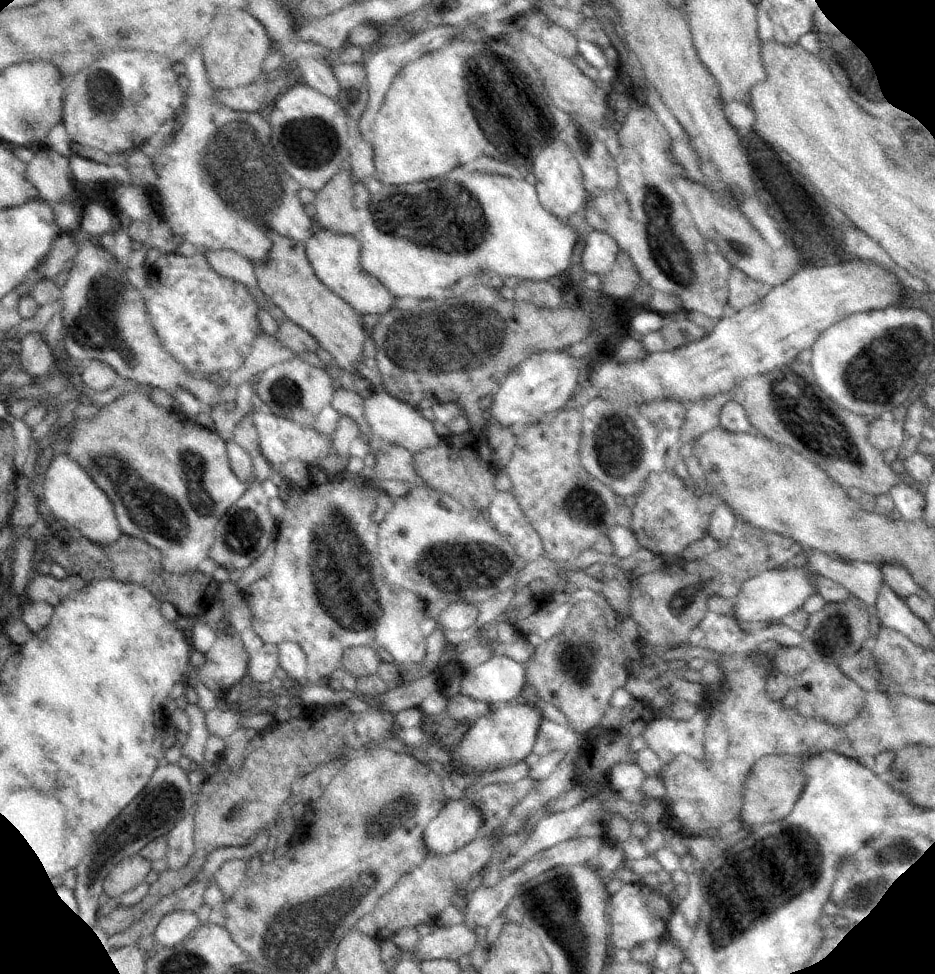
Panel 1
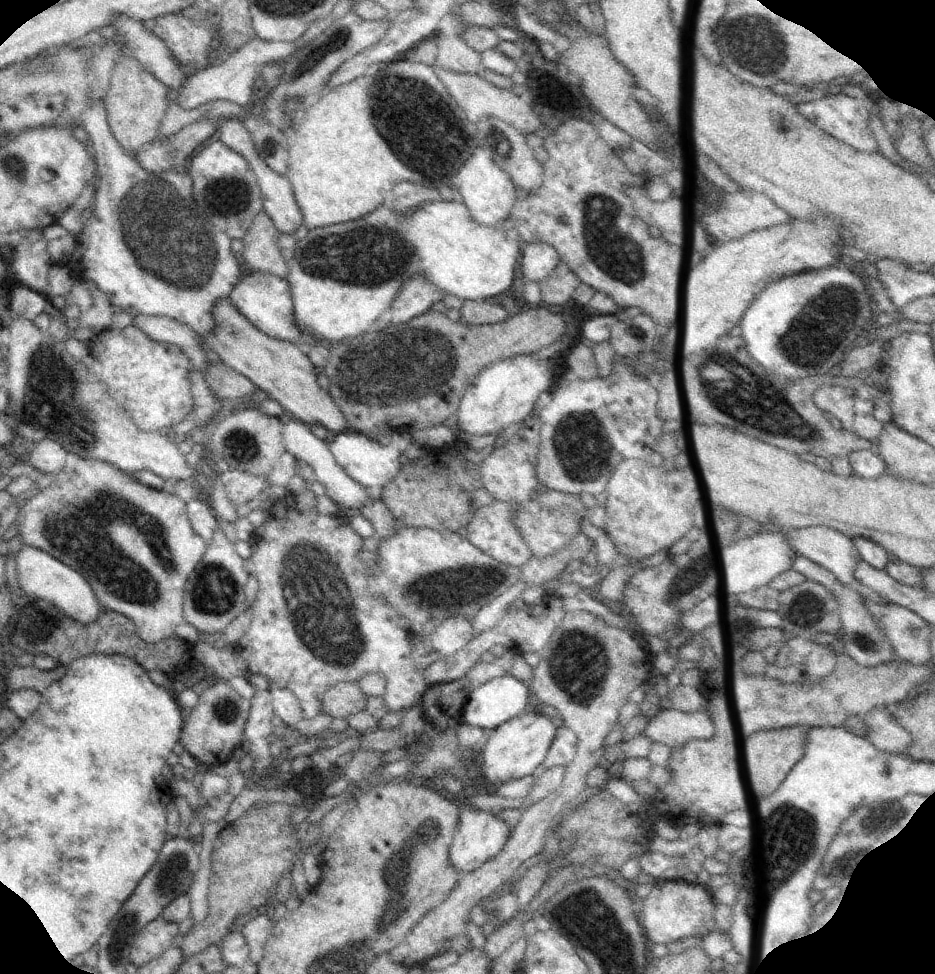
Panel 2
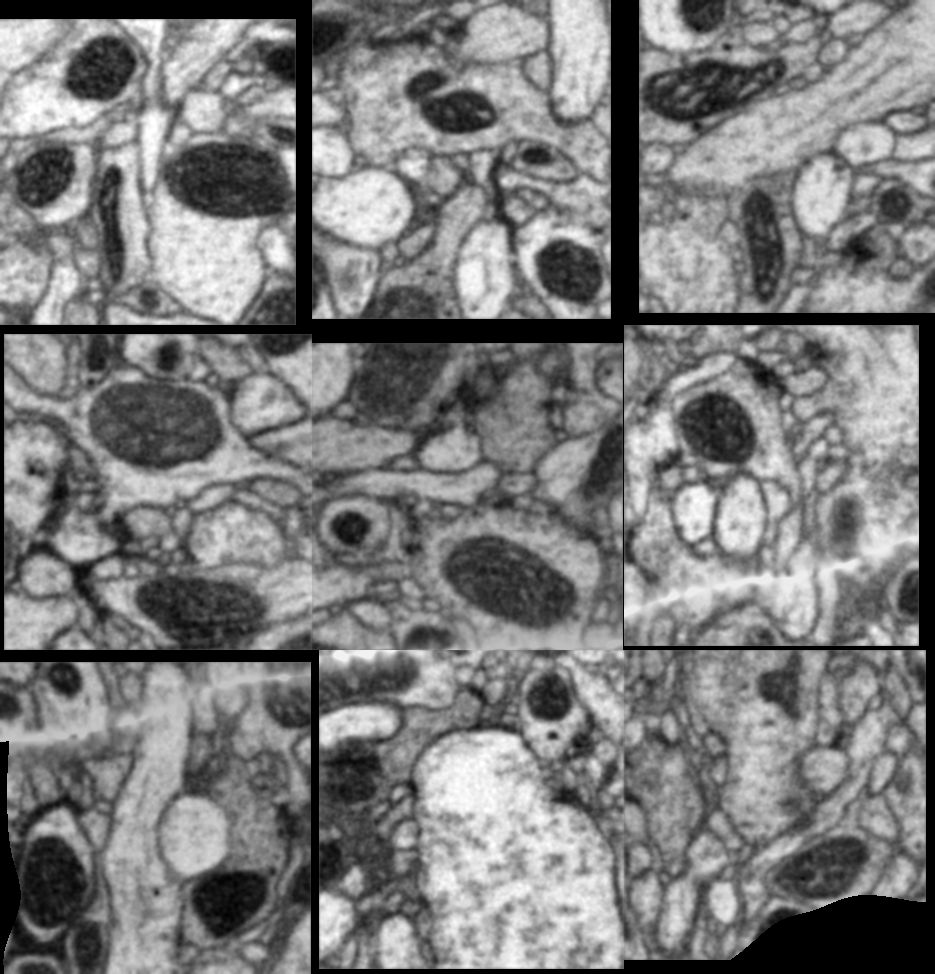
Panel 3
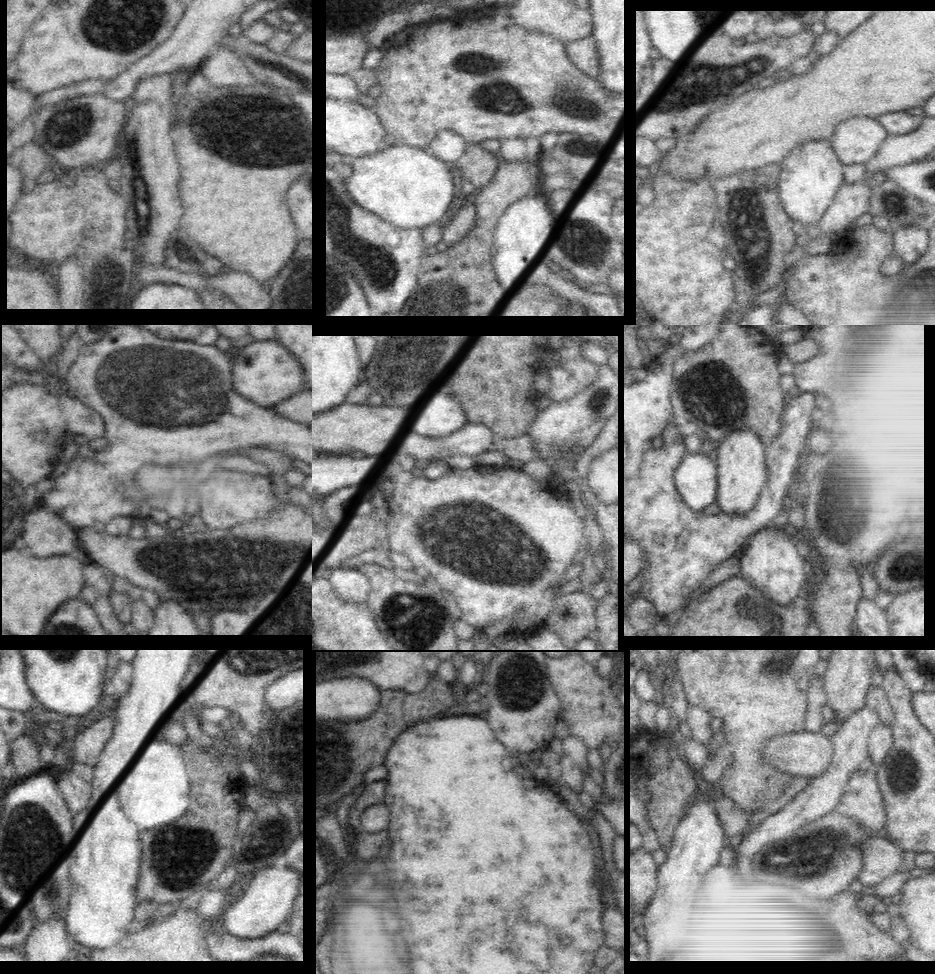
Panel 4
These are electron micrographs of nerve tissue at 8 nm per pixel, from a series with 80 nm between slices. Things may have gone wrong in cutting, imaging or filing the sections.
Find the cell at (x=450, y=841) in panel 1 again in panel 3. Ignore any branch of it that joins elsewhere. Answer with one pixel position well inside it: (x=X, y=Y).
(x=789, y=594)

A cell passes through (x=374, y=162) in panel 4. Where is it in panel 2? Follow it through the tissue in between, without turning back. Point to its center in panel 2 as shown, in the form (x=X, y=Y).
(x=341, y=279)

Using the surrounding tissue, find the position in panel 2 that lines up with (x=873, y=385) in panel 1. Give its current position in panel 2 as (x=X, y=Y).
(x=802, y=354)

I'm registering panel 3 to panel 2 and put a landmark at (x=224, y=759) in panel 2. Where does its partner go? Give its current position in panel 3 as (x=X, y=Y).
(x=584, y=735)

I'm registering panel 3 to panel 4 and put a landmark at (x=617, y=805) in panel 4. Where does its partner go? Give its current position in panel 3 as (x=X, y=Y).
(x=626, y=805)

